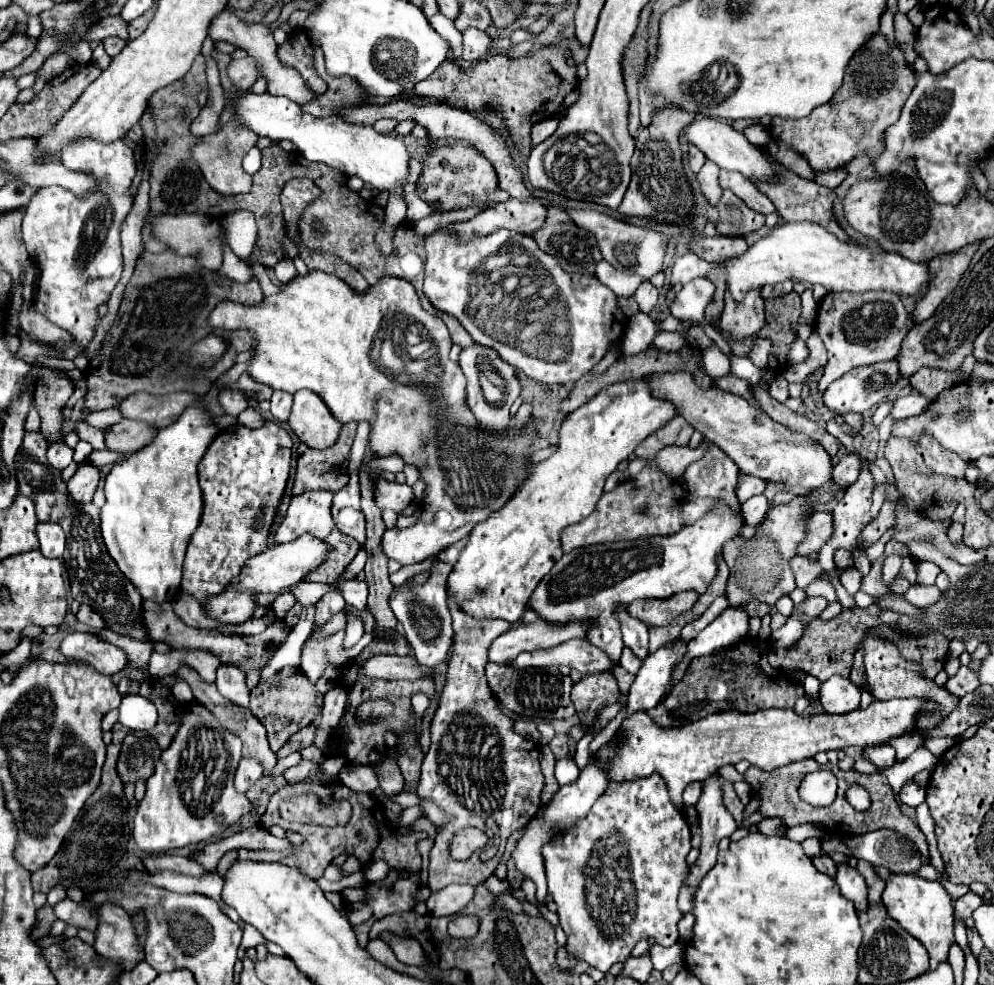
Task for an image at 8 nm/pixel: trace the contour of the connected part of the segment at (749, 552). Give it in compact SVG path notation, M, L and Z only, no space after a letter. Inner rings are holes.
M843 455L839 463L833 467L833 481L837 481L837 489L819 489L817 493L809 493L809 497L795 497L785 505L771 505L765 519L757 527L747 527L741 531L737 541L729 541L723 549L723 559L731 571L727 581L727 599L729 607L739 607L741 603L751 601L753 597L775 605L781 595L789 595L795 589L795 577L789 567L789 561L797 555L797 545L807 535L807 523L811 513L819 507L829 503L837 497L839 491L847 489L859 477L859 457L857 455Z

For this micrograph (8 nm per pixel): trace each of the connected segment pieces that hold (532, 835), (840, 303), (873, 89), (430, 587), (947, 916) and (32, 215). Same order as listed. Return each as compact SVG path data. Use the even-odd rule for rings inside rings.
M589 759L589 763L581 769L579 779L575 783L563 785L555 799L547 805L547 809L541 813L541 817L533 817L529 821L529 825L525 827L523 837L519 839L515 851L513 851L513 859L517 865L517 871L521 871L525 877L533 879L533 883L537 885L537 901L545 905L545 897L547 895L547 881L545 875L545 867L543 867L543 857L541 857L541 847L555 835L555 831L559 829L567 829L573 827L575 823L581 821L581 817L585 817L585 813L589 813L589 809L593 807L595 799L607 789L609 785L609 777L605 777L605 769L601 769L601 765L593 765L593 761Z
M827 293L815 317L815 333L827 347L829 361L817 389L825 391L827 385L859 365L873 365L891 361L901 347L905 333L913 327L909 311L895 293Z
M875 33L851 57L845 69L843 85L833 99L813 109L813 113L801 121L773 117L769 133L775 141L785 143L803 155L817 173L841 169L861 153L867 153L871 161L875 161L885 149L883 131L897 121L901 105L907 101L913 85L915 71L907 63L901 47L889 43L883 33Z
M435 559L431 565L431 575L423 585L407 585L411 579L407 579L403 585L395 587L389 597L389 607L395 613L397 621L403 627L403 633L409 641L409 645L415 649L415 657L425 667L435 667L449 659L449 649L453 643L453 629L451 629L451 613L447 609L447 593L445 593L445 581L451 573L453 565Z
M891 873L885 881L883 889L883 905L889 913L889 917L895 917L895 921L917 941L921 941L929 953L931 969L937 969L941 961L947 959L947 951L951 947L953 939L953 901L949 893L943 889L937 881L927 881L913 873Z
M77 139L65 145L61 161L73 171L83 171L99 179L101 189L85 197L75 197L61 187L39 189L25 207L25 223L21 227L29 259L39 267L39 289L33 307L51 323L67 327L73 339L87 347L101 321L97 307L109 301L121 271L119 231L133 207L129 187L137 171L133 149L123 139L101 143L93 139Z

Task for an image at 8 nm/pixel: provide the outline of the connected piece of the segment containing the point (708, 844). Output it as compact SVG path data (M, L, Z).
M717 775L709 777L709 781L701 781L703 789L701 789L701 797L697 801L697 811L699 811L699 827L703 831L703 841L701 841L701 855L699 859L691 865L689 869L689 875L687 875L687 881L683 883L681 891L679 891L679 909L683 913L689 913L693 909L693 893L697 891L697 887L701 885L703 877L709 873L709 869L715 865L715 857L717 857L717 843L723 839L723 837L731 837L733 831L737 829L737 823L735 819L731 817L731 813L725 809L723 801L721 801L721 783L717 781Z

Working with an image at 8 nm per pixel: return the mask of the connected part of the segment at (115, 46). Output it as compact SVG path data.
M109 37L109 39L103 41L103 47L105 47L105 51L107 51L111 57L115 57L115 55L125 47L125 43L127 43L127 41L123 41L123 39L119 39L119 37Z

